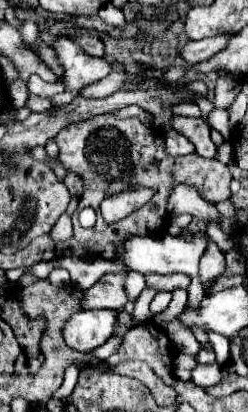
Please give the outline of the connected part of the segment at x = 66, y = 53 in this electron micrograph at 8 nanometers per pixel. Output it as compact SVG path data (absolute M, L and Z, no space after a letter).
M59 37L59 41L55 43L55 51L61 65L65 67L67 91L63 95L53 97L53 107L67 105L79 93L79 89L87 87L89 83L101 81L111 71L115 71L115 63L109 63L103 57L97 59L87 55L83 49L79 49L79 45L75 45L75 41L67 37Z

